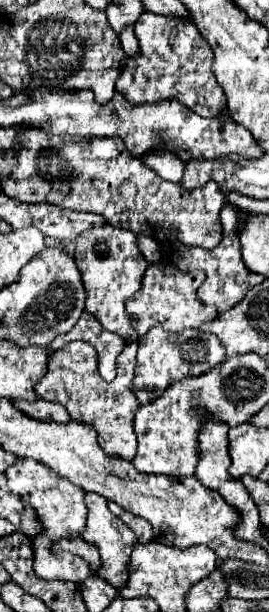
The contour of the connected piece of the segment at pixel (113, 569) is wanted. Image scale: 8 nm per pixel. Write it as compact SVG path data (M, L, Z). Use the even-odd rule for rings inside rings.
M88 492L86 494L86 508L88 508L88 520L86 520L86 530L82 530L82 538L88 544L98 546L98 550L100 550L100 558L102 558L102 568L98 570L100 578L104 578L108 584L118 588L118 586L122 586L128 580L126 570L128 570L128 560L130 560L132 544L136 542L136 538L124 526L124 522L120 522L120 518L110 514L106 498L102 498L102 496L94 494L94 492Z

